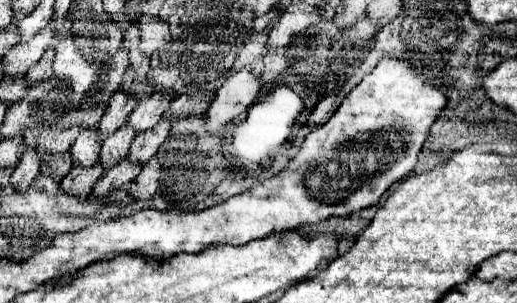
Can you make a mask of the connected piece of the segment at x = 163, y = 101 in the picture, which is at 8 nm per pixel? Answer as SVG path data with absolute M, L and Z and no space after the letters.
M157 91L149 97L145 97L143 101L139 101L139 105L133 109L133 113L129 115L129 125L139 133L139 131L147 131L153 129L153 125L157 125L157 121L163 117L163 113L169 109L169 103L173 99L173 91Z

